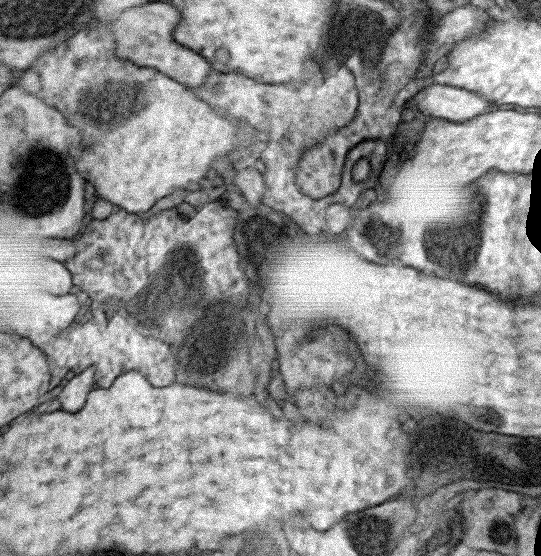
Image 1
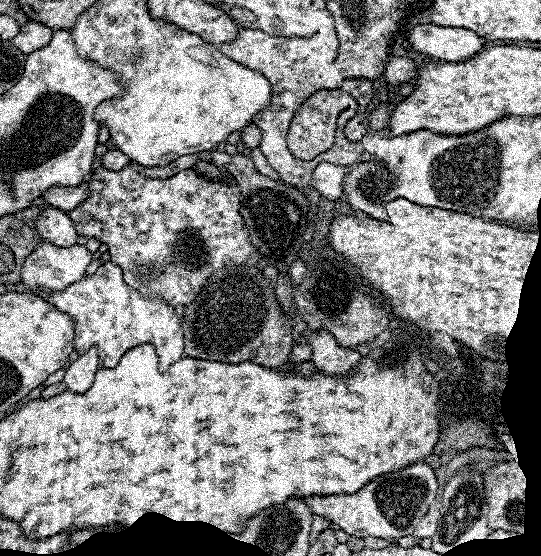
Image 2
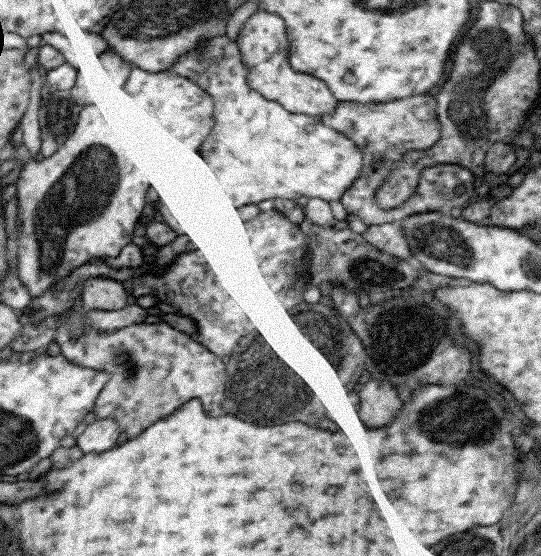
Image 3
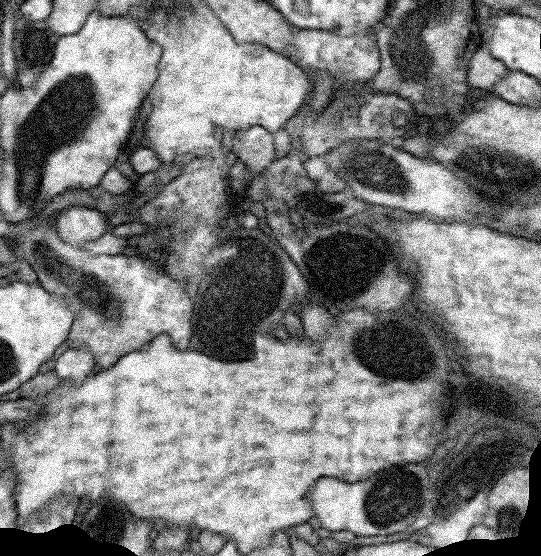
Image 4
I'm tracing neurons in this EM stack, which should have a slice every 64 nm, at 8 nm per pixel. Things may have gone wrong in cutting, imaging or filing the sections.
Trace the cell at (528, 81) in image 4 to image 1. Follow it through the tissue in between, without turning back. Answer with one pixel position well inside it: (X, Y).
(440, 101)

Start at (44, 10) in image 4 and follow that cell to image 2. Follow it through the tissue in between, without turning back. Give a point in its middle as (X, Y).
(3, 28)

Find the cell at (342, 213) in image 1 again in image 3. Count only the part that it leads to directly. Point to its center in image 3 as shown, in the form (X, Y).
(389, 238)

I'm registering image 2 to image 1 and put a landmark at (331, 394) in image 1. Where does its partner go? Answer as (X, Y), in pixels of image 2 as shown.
(360, 361)

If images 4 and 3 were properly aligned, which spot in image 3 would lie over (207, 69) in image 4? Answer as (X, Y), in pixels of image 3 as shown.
(266, 141)

